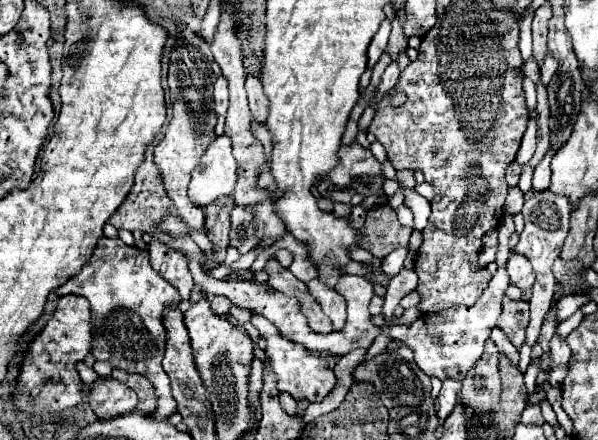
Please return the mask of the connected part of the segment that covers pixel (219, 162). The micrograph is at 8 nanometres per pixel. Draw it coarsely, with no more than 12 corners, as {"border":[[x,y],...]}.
{"border":[[221,134],[191,174],[189,198],[207,206],[233,194],[237,164]]}

